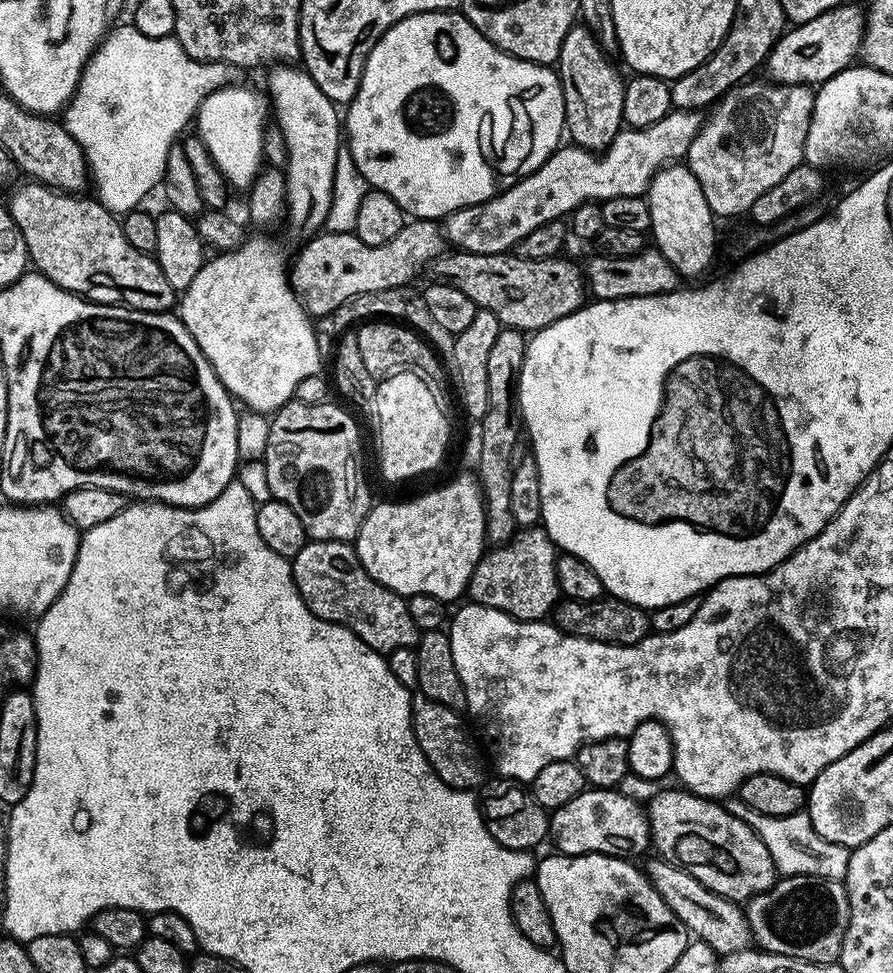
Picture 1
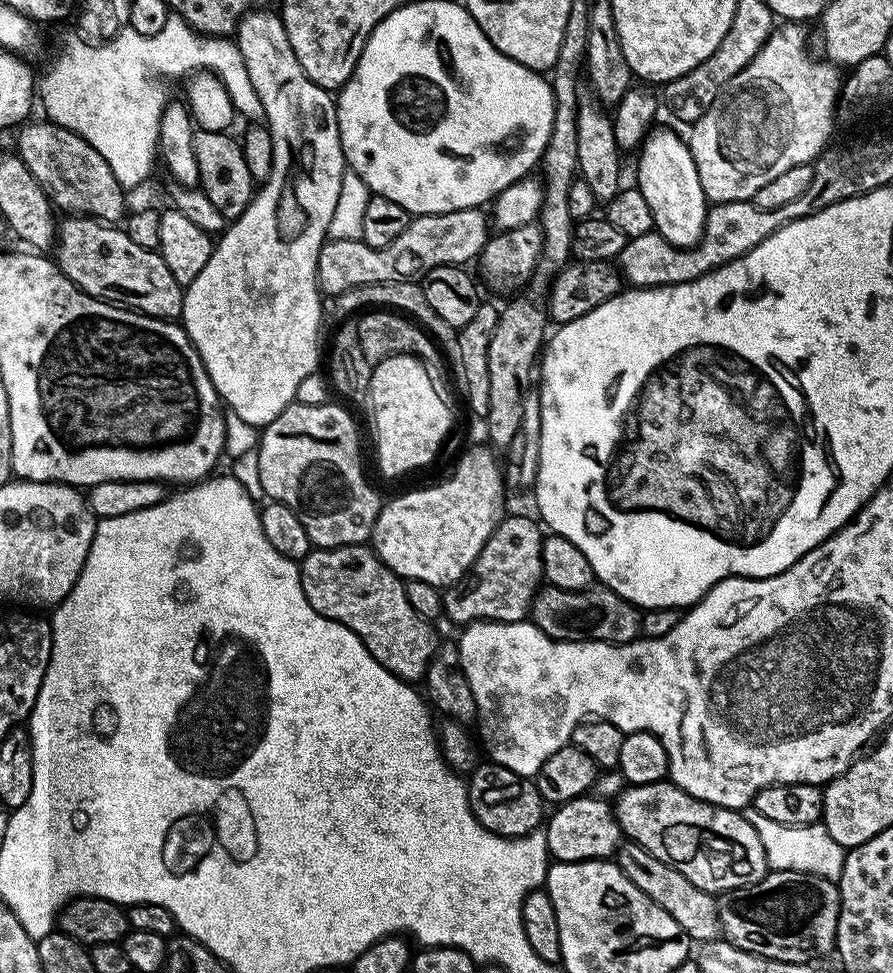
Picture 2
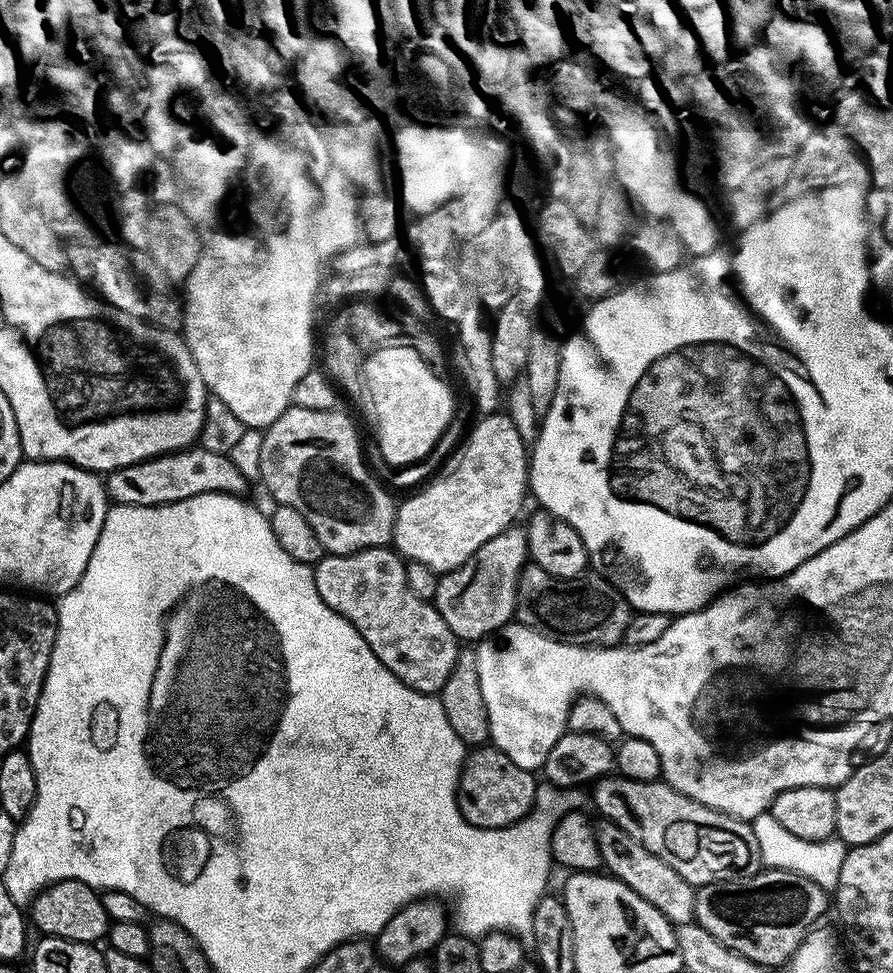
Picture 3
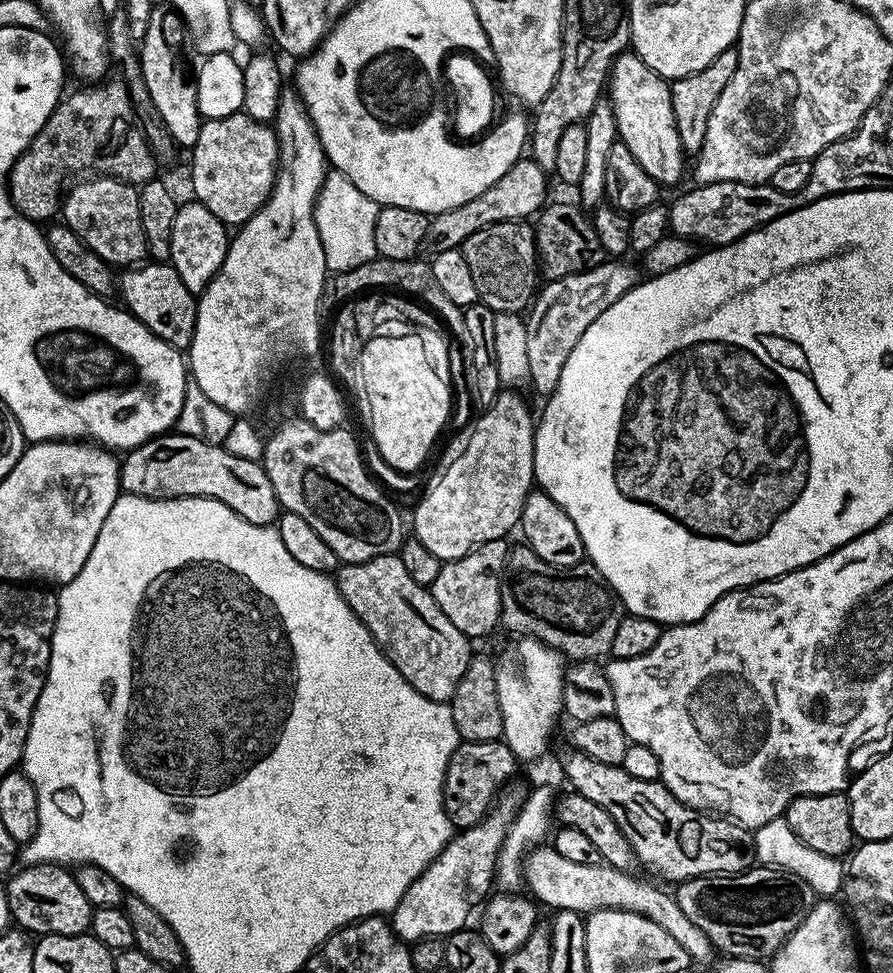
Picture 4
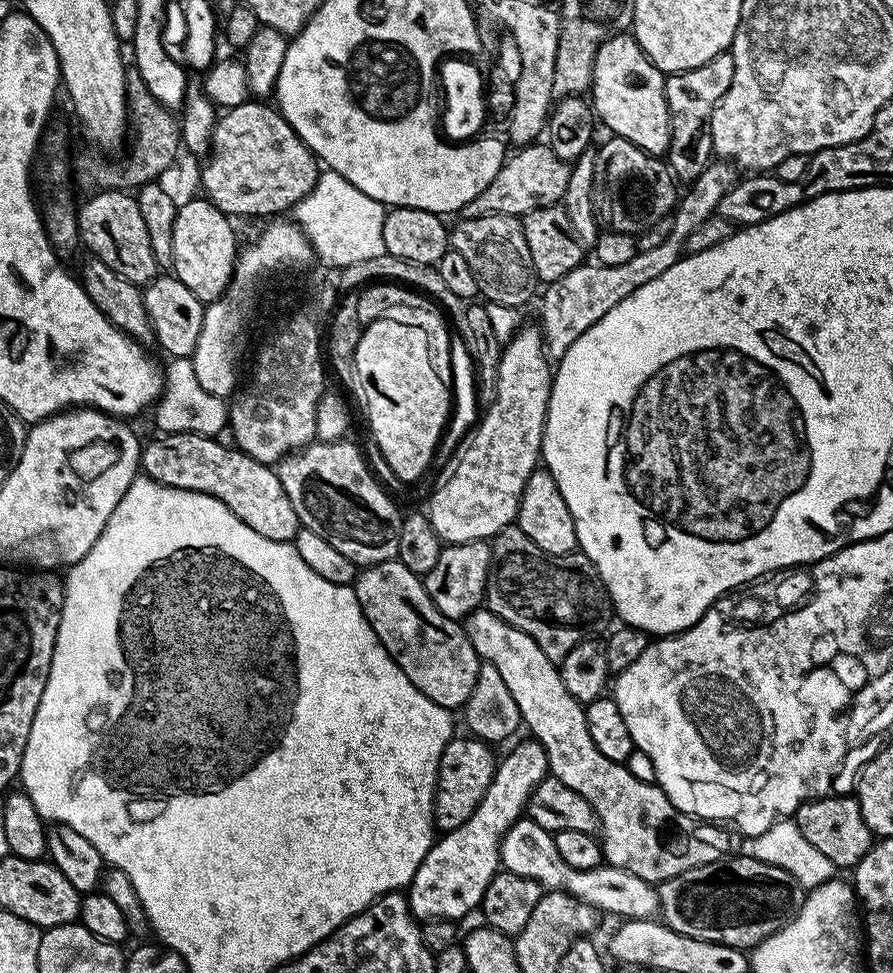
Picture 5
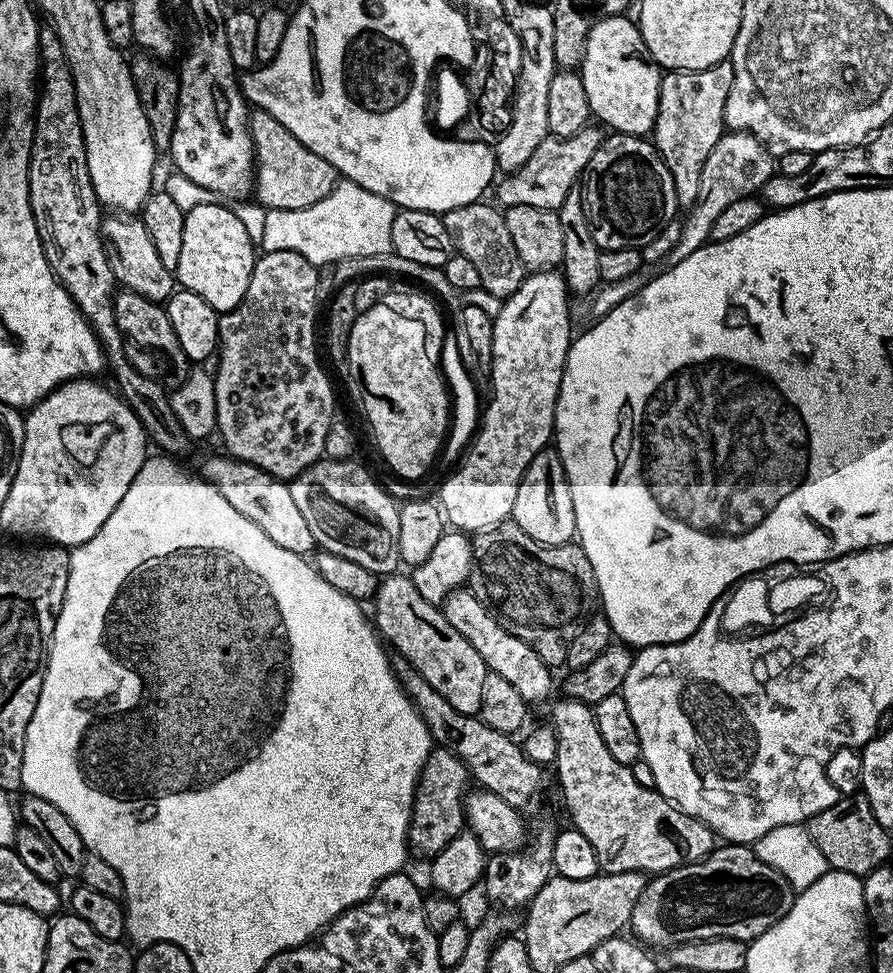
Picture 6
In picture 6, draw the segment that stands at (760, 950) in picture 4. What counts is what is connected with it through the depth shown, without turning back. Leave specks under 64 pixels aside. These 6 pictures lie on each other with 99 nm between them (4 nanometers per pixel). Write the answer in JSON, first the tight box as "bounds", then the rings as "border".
{"bounds":[630,842,796,946],"border":[[[724,842],[699,864],[684,864],[653,875],[638,898],[638,906],[634,906],[630,928],[636,931],[635,939],[648,946],[719,936],[751,942],[786,918],[796,897],[790,882],[774,866],[759,860],[749,845]]]}

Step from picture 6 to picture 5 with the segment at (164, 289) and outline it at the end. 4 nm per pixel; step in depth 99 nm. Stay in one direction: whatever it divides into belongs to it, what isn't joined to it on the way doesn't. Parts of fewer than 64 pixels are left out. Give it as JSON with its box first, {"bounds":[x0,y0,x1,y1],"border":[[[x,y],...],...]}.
{"bounds":[78,190,158,286],"border":[[[100,190],[89,196],[92,197],[84,205],[81,203],[78,208],[80,244],[83,247],[88,247],[92,251],[89,253],[95,259],[106,262],[106,266],[110,266],[110,270],[114,270],[114,274],[126,278],[131,284],[146,286],[152,280],[155,280],[158,269],[154,258],[154,250],[150,250],[150,234],[146,230],[146,225],[142,222],[142,210],[138,210],[135,195],[124,190]]]}

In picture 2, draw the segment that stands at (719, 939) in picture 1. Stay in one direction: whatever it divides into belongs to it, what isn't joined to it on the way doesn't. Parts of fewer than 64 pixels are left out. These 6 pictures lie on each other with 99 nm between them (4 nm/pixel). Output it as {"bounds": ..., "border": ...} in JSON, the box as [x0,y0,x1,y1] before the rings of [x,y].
{"bounds":[614,842,721,941],"border":[[[631,842],[621,843],[616,849],[614,863],[622,870],[622,874],[626,874],[626,878],[630,878],[630,882],[634,882],[634,886],[638,886],[638,890],[642,890],[642,894],[646,894],[646,898],[658,902],[658,906],[662,906],[662,910],[666,910],[666,914],[670,914],[670,918],[674,918],[674,922],[682,926],[689,941],[714,940],[721,935],[720,919],[716,909],[717,897],[694,886],[694,882],[690,882],[686,874],[678,874],[674,866],[654,858],[650,850]]]}

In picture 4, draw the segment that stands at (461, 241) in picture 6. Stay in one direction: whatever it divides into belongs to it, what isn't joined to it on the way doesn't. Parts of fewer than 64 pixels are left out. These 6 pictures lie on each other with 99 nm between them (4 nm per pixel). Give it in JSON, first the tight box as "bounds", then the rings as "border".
{"bounds":[462,220,538,314],"border":[[[507,220],[486,226],[478,230],[478,234],[470,234],[470,238],[466,238],[462,251],[470,266],[470,275],[474,277],[474,286],[478,286],[479,303],[495,313],[519,314],[531,305],[538,291],[536,234],[531,223]]]}

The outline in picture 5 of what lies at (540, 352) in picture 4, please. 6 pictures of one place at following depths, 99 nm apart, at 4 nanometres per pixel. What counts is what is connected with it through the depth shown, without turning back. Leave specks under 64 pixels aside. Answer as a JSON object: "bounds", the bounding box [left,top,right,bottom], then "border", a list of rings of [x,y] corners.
{"bounds":[538,162,738,358],"border":[[[713,162],[708,165],[708,169],[698,177],[691,185],[692,192],[688,192],[679,197],[678,203],[671,213],[672,233],[670,238],[666,238],[666,242],[661,242],[658,246],[654,246],[654,250],[638,250],[634,254],[634,258],[630,258],[630,262],[622,262],[622,266],[606,266],[595,262],[585,262],[580,267],[570,270],[570,274],[566,274],[562,278],[558,278],[553,284],[547,285],[543,289],[540,300],[540,321],[538,327],[544,334],[544,346],[552,358],[559,358],[566,354],[566,350],[570,350],[570,346],[574,346],[574,342],[578,342],[578,338],[582,338],[582,334],[586,330],[590,330],[590,326],[594,326],[594,322],[598,322],[598,318],[602,318],[602,314],[606,314],[606,310],[614,310],[614,306],[618,306],[618,302],[622,302],[622,298],[630,298],[630,294],[634,294],[634,290],[638,290],[638,286],[646,286],[646,282],[651,282],[653,278],[659,278],[664,271],[670,270],[670,266],[674,266],[685,255],[684,243],[686,238],[690,238],[690,234],[698,227],[702,226],[702,222],[706,222],[706,218],[713,215],[717,211],[722,198],[726,197],[728,191],[735,187],[738,181],[738,172],[731,163]]]}

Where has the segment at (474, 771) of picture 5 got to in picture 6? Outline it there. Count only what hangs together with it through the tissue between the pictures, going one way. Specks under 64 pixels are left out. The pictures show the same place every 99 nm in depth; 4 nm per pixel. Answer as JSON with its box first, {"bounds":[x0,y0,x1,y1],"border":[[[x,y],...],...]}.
{"bounds":[408,747,469,858],"border":[[[433,747],[420,771],[408,827],[408,846],[425,858],[437,856],[458,833],[465,831],[464,798],[469,787],[468,768],[449,748]]]}

